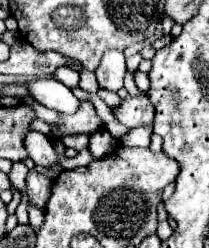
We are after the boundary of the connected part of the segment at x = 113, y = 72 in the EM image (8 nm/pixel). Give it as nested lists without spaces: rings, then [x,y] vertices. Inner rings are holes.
[[[112,49],[112,51],[104,53],[102,63],[100,63],[100,67],[96,69],[96,79],[98,79],[98,85],[100,85],[102,89],[118,91],[118,89],[122,89],[124,73],[126,73],[124,53]]]

